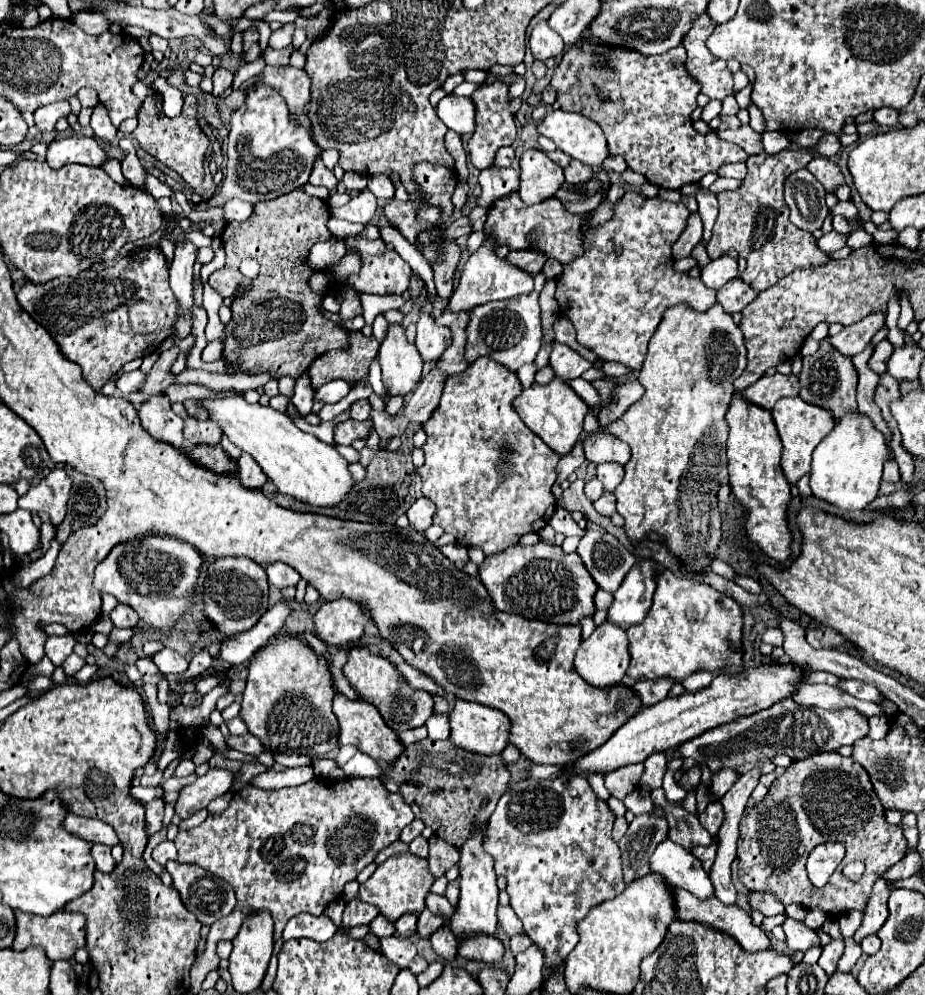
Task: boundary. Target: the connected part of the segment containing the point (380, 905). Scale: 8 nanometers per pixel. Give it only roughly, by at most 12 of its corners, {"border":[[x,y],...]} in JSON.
{"border":[[410,852],[390,856],[358,898],[390,922],[422,912],[434,876]]}

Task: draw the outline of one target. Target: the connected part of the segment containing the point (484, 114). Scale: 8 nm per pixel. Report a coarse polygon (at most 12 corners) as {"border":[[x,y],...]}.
{"border":[[502,82],[482,84],[476,130],[468,140],[478,170],[494,164],[496,150],[516,140],[514,112]]}

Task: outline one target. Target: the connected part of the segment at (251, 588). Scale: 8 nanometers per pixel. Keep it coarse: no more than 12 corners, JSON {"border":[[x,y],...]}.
{"border":[[216,558],[204,616],[224,636],[268,610],[268,578],[248,558]]}

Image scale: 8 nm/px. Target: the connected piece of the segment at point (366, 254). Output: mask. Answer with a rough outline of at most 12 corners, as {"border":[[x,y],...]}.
{"border":[[348,236],[360,272],[348,276],[360,294],[398,294],[412,276],[380,238]]}

